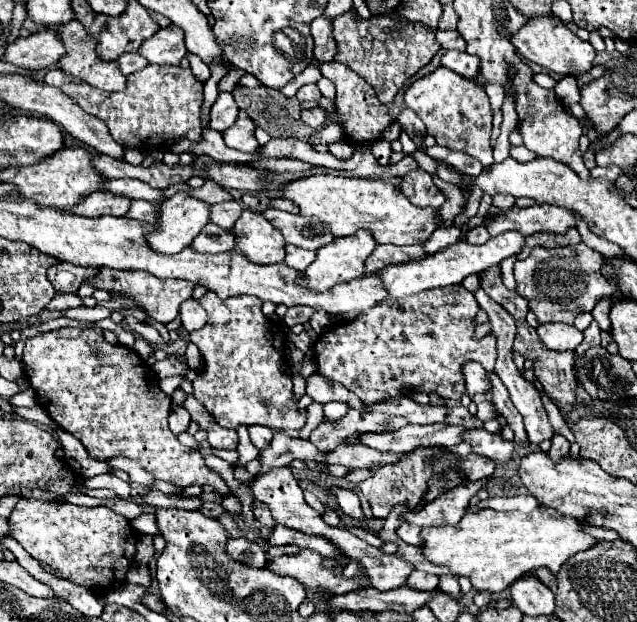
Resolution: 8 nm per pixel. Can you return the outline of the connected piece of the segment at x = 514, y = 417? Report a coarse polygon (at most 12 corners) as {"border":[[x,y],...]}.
{"border":[[489,374],[495,408],[515,432],[515,444],[527,444],[521,414],[515,410],[505,384]]}

